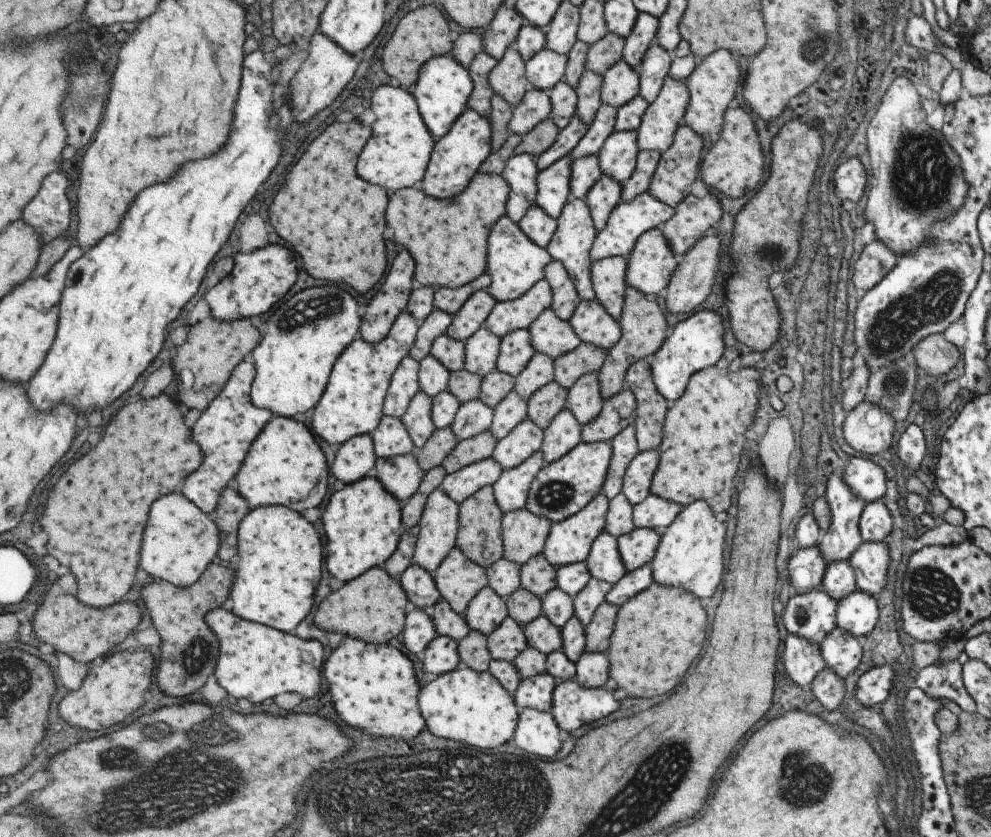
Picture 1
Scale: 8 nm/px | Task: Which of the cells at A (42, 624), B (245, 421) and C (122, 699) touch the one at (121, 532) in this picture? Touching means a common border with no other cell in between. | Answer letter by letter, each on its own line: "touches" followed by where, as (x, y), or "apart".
A: touches (84, 602)
B: touches (203, 452)
C: apart

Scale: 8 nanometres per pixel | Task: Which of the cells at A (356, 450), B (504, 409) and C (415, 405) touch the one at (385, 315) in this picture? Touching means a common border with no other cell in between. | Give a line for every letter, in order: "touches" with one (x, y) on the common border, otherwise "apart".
A: apart
B: apart
C: apart

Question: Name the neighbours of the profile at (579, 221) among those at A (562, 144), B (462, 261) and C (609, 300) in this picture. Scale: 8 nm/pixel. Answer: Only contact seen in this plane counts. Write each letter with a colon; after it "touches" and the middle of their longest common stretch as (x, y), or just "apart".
A: apart
B: apart
C: touches (591, 281)

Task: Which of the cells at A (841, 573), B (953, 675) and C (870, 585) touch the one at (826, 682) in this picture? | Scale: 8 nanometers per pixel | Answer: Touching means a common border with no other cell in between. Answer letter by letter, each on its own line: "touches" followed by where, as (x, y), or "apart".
A: apart
B: apart
C: apart

